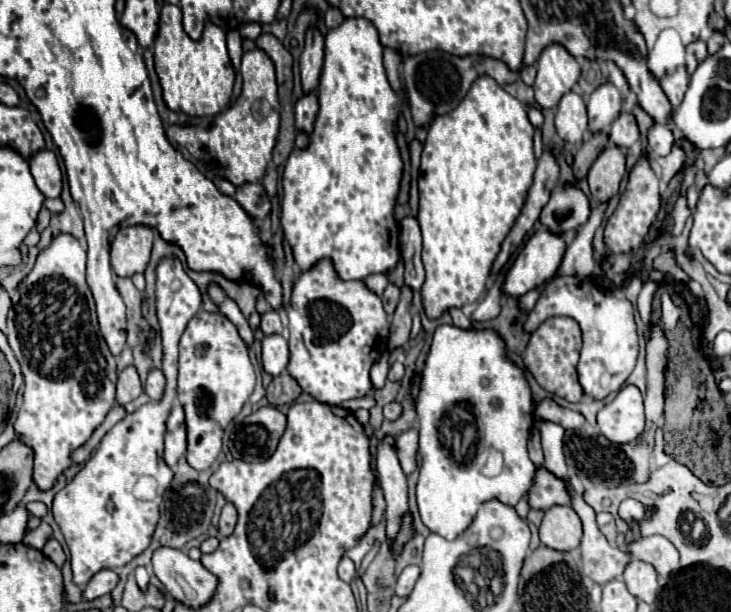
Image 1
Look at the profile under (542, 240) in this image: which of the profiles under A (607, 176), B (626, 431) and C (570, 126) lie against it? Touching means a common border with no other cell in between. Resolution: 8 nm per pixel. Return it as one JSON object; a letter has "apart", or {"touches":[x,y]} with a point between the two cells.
{"A":"apart","B":"apart","C":"apart"}

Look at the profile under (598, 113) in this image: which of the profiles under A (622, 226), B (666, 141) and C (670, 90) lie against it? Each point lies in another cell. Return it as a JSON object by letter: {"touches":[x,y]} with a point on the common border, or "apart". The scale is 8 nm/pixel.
{"A":"apart","B":"apart","C":"apart"}

